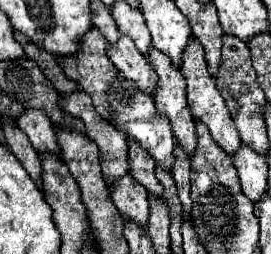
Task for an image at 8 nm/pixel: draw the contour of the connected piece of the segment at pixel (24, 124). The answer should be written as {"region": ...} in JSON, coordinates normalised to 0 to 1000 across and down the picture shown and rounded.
{"region":[[[92,429],[63,484],[77,516],[92,516],[92,531],[107,539],[107,555],[122,563],[137,594],[203,594],[203,602],[218,594],[218,571],[203,555],[196,484],[181,476],[181,461],[159,437]]]}

